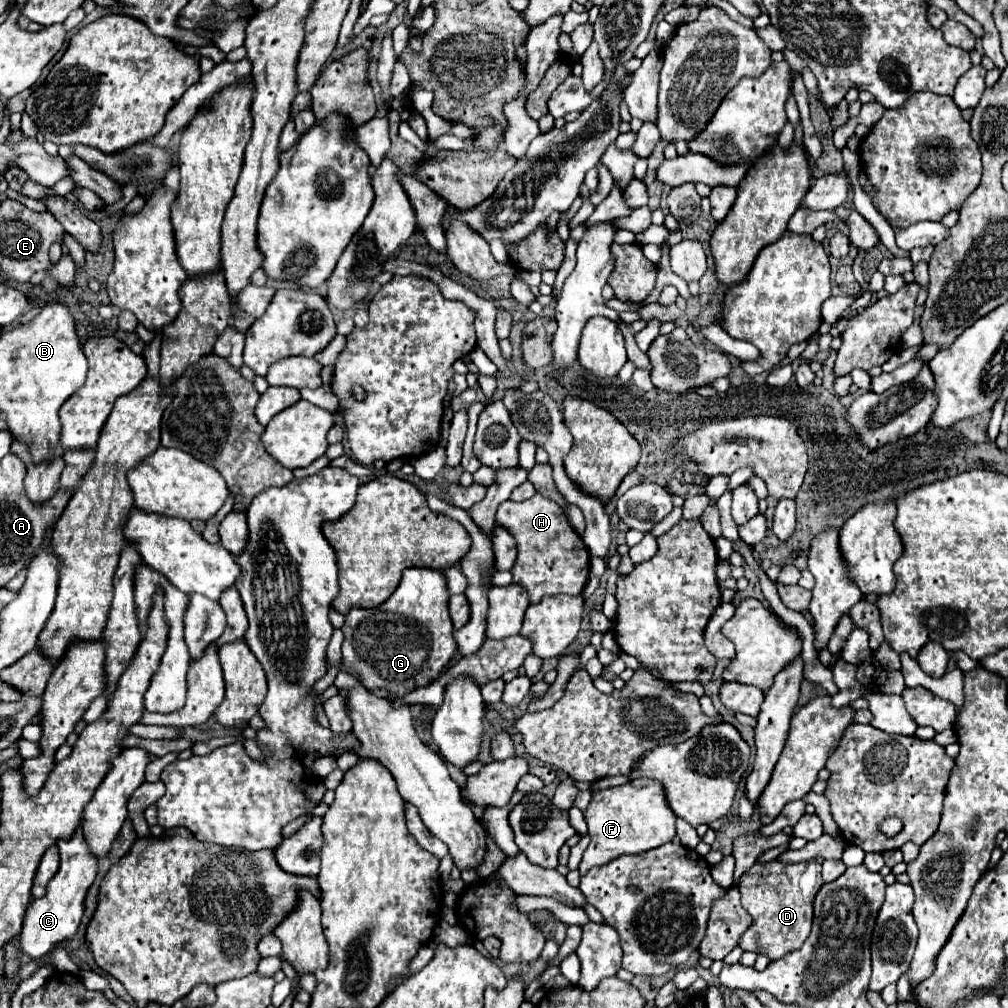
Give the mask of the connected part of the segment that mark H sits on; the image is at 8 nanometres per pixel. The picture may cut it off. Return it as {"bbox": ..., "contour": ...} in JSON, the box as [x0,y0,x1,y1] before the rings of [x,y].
{"bbox":[495,493,589,603],"contour":[[[539,493],[521,503],[507,499],[497,509],[495,525],[507,529],[517,541],[517,561],[511,573],[513,583],[529,593],[529,603],[537,603],[541,597],[555,593],[581,595],[589,579],[589,551],[557,503]]]}

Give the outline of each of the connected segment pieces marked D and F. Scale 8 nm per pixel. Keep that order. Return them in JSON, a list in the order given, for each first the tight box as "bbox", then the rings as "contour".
[{"bbox":[739,861,821,961],"contour":[[[815,861],[803,863],[755,863],[739,881],[741,903],[753,917],[751,927],[739,939],[743,951],[765,953],[771,961],[795,951],[809,937],[813,919],[813,895],[821,887],[821,865]]]},{"bbox":[579,779,675,875],"contour":[[[633,779],[627,785],[611,787],[593,793],[591,805],[585,811],[585,821],[589,825],[591,843],[583,853],[579,873],[585,875],[595,865],[605,865],[621,855],[635,855],[655,849],[675,837],[675,813],[671,811],[665,789],[659,781]]]}]

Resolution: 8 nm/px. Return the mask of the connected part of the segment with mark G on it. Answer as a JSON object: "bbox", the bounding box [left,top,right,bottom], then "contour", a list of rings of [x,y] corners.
{"bbox":[343,567,457,697],"contour":[[[413,567],[403,571],[403,579],[397,591],[375,609],[353,609],[347,613],[343,633],[343,663],[359,677],[359,681],[369,689],[387,689],[395,697],[405,697],[419,687],[433,683],[439,673],[449,665],[457,645],[453,645],[453,623],[447,611],[449,591],[445,585],[443,571]]]}

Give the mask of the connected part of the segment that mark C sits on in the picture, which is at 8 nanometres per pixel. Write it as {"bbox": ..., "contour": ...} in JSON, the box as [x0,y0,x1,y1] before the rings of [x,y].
{"bbox":[21,827,97,959],"contour":[[[81,827],[73,833],[69,841],[57,841],[59,853],[61,853],[61,867],[57,875],[47,883],[47,893],[41,899],[33,899],[27,907],[25,919],[23,919],[23,931],[21,931],[21,951],[23,955],[37,959],[47,955],[55,945],[61,941],[67,941],[75,935],[81,917],[83,917],[83,901],[85,893],[95,881],[97,875],[97,859],[89,855],[89,847],[85,847],[85,839],[81,835]]]}

